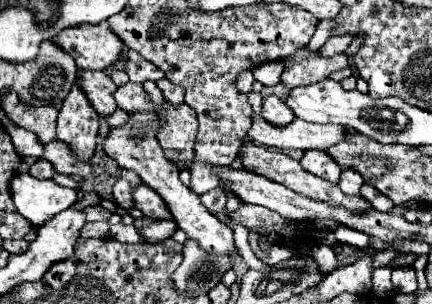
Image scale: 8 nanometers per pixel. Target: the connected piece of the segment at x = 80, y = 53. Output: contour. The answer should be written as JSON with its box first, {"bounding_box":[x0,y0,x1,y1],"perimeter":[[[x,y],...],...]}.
{"bounding_box":[51,21,123,69],"perimeter":[[[107,21],[69,27],[51,41],[69,53],[81,69],[107,69],[123,55],[123,43],[113,31],[109,31]]]}

